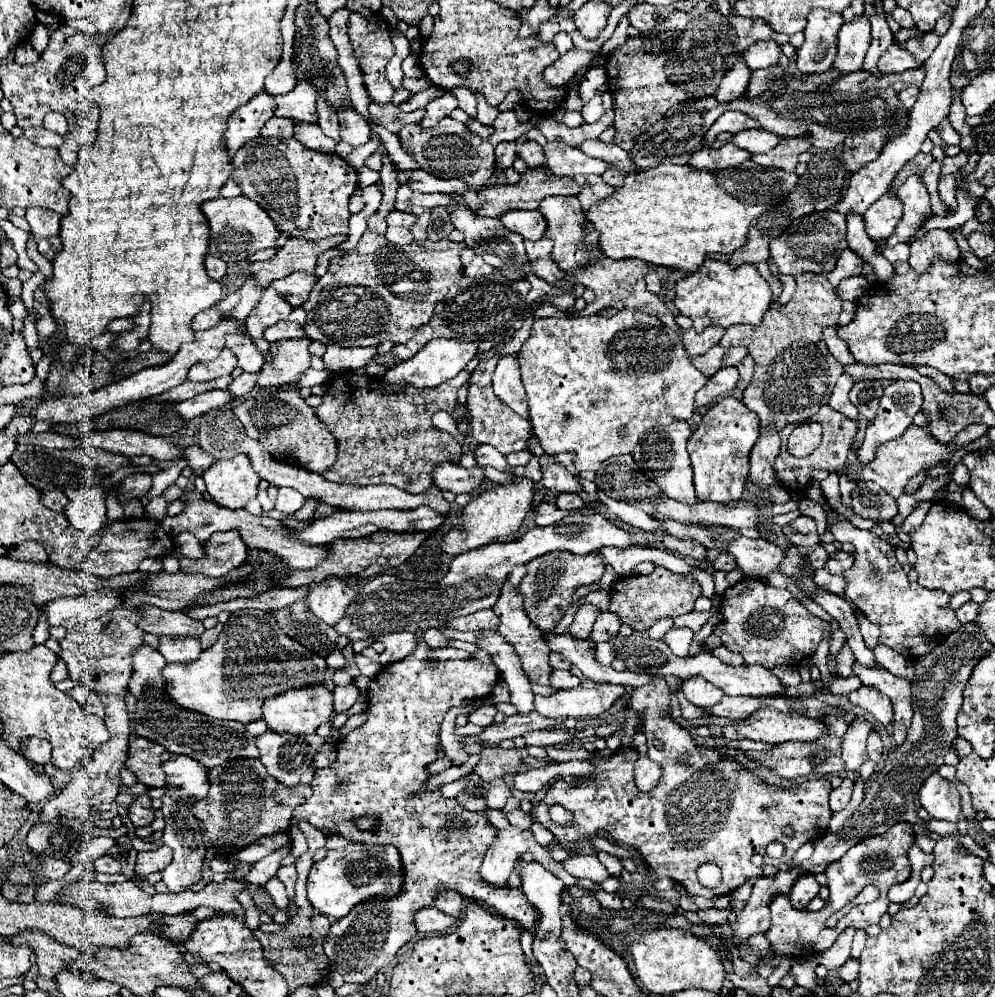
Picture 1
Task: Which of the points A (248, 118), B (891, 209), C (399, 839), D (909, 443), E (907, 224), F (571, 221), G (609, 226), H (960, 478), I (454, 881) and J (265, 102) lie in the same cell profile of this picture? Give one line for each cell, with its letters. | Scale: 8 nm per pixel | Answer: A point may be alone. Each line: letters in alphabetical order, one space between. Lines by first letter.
A J
B
C I
D
E
F
G
H

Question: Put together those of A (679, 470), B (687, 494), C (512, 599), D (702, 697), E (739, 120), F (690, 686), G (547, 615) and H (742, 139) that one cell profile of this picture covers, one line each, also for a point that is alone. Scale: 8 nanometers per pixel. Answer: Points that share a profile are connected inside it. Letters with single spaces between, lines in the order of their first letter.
A B
C
D F
E
G
H

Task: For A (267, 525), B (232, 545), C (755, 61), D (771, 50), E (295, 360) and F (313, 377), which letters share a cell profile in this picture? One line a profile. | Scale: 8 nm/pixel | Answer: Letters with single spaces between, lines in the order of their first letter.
A
B
C D
E
F

